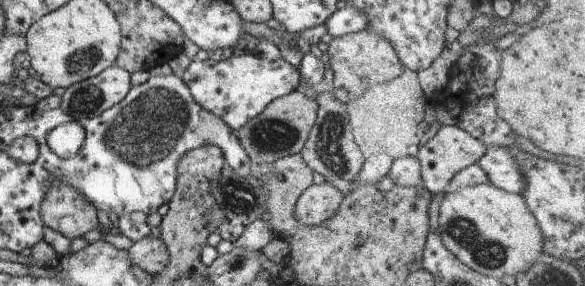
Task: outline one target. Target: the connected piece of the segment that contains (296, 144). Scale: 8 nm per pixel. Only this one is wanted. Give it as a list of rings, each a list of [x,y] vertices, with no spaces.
[[[297,89],[287,96],[274,99],[257,117],[247,121],[245,127],[241,127],[235,134],[251,163],[272,163],[302,151],[311,128],[315,125],[317,110],[317,100],[310,99],[303,91]]]

